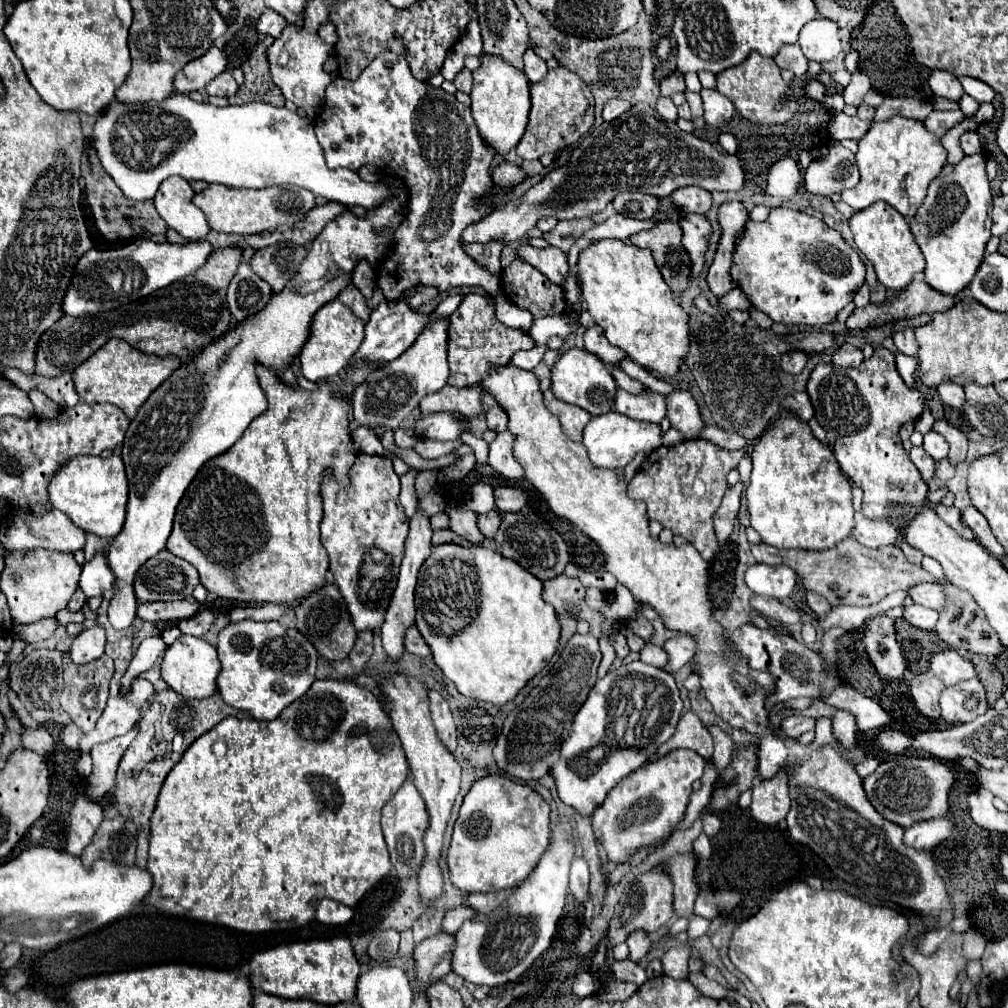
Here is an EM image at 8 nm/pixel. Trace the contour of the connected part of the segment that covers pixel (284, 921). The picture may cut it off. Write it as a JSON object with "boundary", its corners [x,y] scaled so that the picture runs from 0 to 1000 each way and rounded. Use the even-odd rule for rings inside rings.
{"boundary":[[[313,675],[310,685],[306,685],[302,692],[290,696],[290,700],[286,700],[286,704],[280,704],[280,708],[270,716],[256,716],[252,712],[242,712],[242,714],[222,712],[222,716],[214,718],[210,724],[206,724],[206,728],[200,728],[183,746],[181,754],[171,762],[171,766],[167,768],[159,784],[159,792],[155,796],[155,804],[149,815],[147,863],[151,865],[153,879],[151,885],[147,887],[147,895],[171,907],[216,915],[240,925],[288,923],[288,921],[302,919],[313,907],[313,891],[329,891],[343,899],[351,899],[373,875],[377,875],[389,863],[385,841],[377,821],[377,804],[389,792],[389,788],[393,788],[393,784],[399,780],[403,770],[405,770],[405,756],[397,732],[389,724],[383,704],[379,702],[371,687],[355,681],[349,675]],[[216,734],[224,738],[222,750],[214,750],[210,746],[210,740]],[[190,829],[198,829],[200,841],[192,843],[188,839]]]}

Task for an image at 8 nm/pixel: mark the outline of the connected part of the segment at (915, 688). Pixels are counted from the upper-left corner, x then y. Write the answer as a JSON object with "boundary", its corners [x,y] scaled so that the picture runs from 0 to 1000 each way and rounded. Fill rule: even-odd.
{"boundary":[[[925,667],[909,669],[903,679],[903,687],[909,702],[921,712],[933,712],[931,692],[935,685],[937,685],[937,677],[933,677],[933,673],[929,673]]]}

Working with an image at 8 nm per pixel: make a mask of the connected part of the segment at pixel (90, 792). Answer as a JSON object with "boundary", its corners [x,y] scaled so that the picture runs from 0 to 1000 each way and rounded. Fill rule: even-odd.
{"boundary":[[[137,720],[123,730],[111,732],[109,736],[99,737],[91,742],[89,745],[92,755],[91,768],[87,770],[87,784],[85,784],[85,790],[89,794],[103,792],[113,784],[117,756],[127,744],[127,740],[131,738],[135,728],[137,728]]]}

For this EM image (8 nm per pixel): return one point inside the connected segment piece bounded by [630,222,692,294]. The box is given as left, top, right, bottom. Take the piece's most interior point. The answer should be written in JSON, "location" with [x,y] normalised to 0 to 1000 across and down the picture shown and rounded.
{"location":[659,238]}

